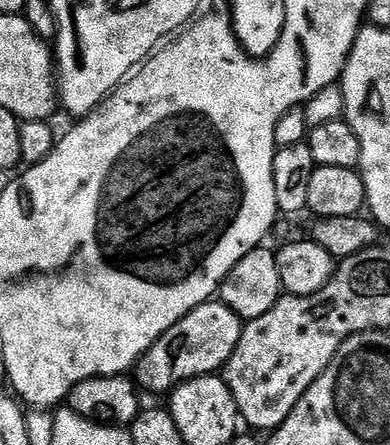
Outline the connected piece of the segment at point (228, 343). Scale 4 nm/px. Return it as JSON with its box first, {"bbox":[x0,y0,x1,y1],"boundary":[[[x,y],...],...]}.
{"bbox":[134,301,242,393],"boundary":[[[209,301],[198,305],[190,313],[186,313],[186,317],[182,317],[182,321],[178,321],[170,329],[166,329],[166,333],[162,333],[162,337],[158,337],[158,341],[154,341],[154,345],[150,345],[148,352],[140,358],[140,362],[134,368],[135,382],[141,388],[144,386],[148,391],[168,393],[173,387],[185,383],[187,379],[196,379],[199,375],[217,374],[228,364],[228,359],[234,353],[240,340],[241,330],[242,320],[225,303]]]}

